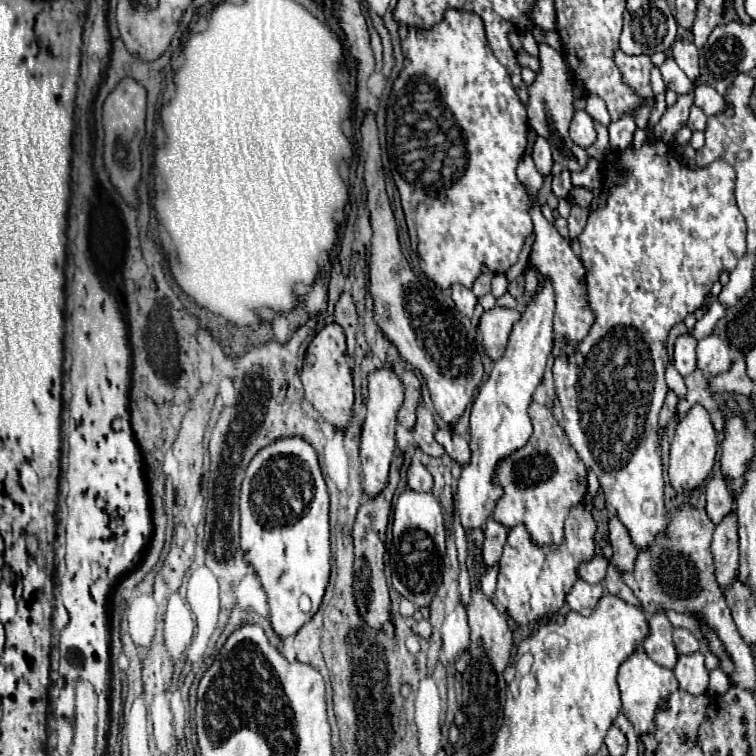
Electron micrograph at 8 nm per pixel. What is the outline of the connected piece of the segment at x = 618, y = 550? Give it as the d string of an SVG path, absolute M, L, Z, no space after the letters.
M616 516L608 518L608 528L610 528L610 544L614 550L614 556L612 556L614 566L618 568L618 572L632 572L638 550L634 548L628 530Z

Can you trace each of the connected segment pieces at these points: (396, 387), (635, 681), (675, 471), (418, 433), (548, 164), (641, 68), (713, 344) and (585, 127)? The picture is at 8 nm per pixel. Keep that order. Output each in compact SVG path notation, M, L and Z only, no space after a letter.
M392 368L374 370L368 376L368 398L366 398L366 420L362 426L362 442L360 442L360 460L362 460L362 486L368 496L376 496L388 484L388 466L394 456L396 440L396 412L400 410L404 400L404 388L398 374Z
M642 646L636 648L636 652L620 666L618 686L620 686L620 694L622 694L622 714L626 714L626 718L632 722L638 736L642 732L654 732L652 720L654 720L654 712L656 712L658 704L662 704L668 694L678 690L678 682L676 682L674 672L652 662L646 656Z
M694 406L686 418L680 420L676 426L672 444L670 444L670 460L668 460L668 478L672 488L678 494L686 494L702 486L702 482L710 476L712 466L714 466L714 456L716 456L716 432L712 428L710 416L702 406Z
M420 404L418 412L416 412L416 424L412 428L412 434L414 434L414 440L420 446L420 450L428 456L442 456L444 454L444 448L434 440L436 430L438 430L438 426L434 422L432 412L426 410L424 404Z
M544 138L536 140L534 150L532 150L532 158L534 158L534 164L540 170L540 174L548 176L550 168L552 168L552 150Z
M620 48L614 54L614 62L624 78L624 84L628 84L642 100L642 106L646 106L648 98L656 98L654 90L650 86L650 68L652 68L652 60L646 54L640 56L630 56L624 54Z
M710 334L698 340L698 368L706 374L714 376L726 372L732 366L730 360L730 346L716 334Z
M576 110L574 118L570 122L570 138L574 144L588 148L596 140L596 132L592 126L592 118L588 116L586 110Z

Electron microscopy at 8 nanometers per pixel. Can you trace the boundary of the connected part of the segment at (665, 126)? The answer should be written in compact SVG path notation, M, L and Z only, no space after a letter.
M688 92L684 96L678 96L676 104L666 108L666 112L662 114L658 126L654 128L656 138L660 138L662 142L668 142L668 144L674 144L676 142L676 132L682 126L686 126L690 106L692 106L692 92Z

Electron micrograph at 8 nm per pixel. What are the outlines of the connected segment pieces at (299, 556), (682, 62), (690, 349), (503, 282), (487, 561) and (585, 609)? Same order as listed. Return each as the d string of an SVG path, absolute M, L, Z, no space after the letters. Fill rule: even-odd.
M290 436L290 438L280 438L268 446L264 446L250 462L248 470L246 470L246 476L244 476L244 482L242 482L242 490L240 490L240 544L242 544L242 550L244 550L244 558L246 562L258 572L260 580L262 580L262 586L268 594L268 604L270 604L270 618L272 618L272 628L274 632L280 636L280 638L286 638L286 636L292 636L296 634L310 618L312 614L318 610L320 602L322 602L322 596L324 596L324 590L328 586L328 576L330 576L330 526L328 526L328 504L330 504L330 498L328 498L328 490L326 490L326 482L322 478L322 472L320 472L320 466L318 466L318 456L312 448L310 442L306 442L304 438L300 436ZM302 594L308 594L310 600L312 600L312 610L310 612L302 612L300 606L298 606L298 600Z
M682 40L674 42L672 58L690 78L698 76L698 48L692 42L682 42Z
M690 334L678 336L674 342L674 366L682 376L696 370L696 338Z
M504 272L502 274L494 274L494 278L492 278L492 294L494 296L500 298L502 294L506 294L508 286L510 286L510 282L508 282L508 278L506 278Z
M492 518L486 522L486 528L484 528L484 546L482 546L482 564L480 564L482 572L490 570L500 560L506 536L508 536L508 530L502 524L494 522Z
M578 580L572 588L572 592L566 596L566 604L570 606L570 610L580 612L580 614L592 614L592 610L596 610L600 598L604 596L604 588L602 584L594 584L590 586L584 580Z

